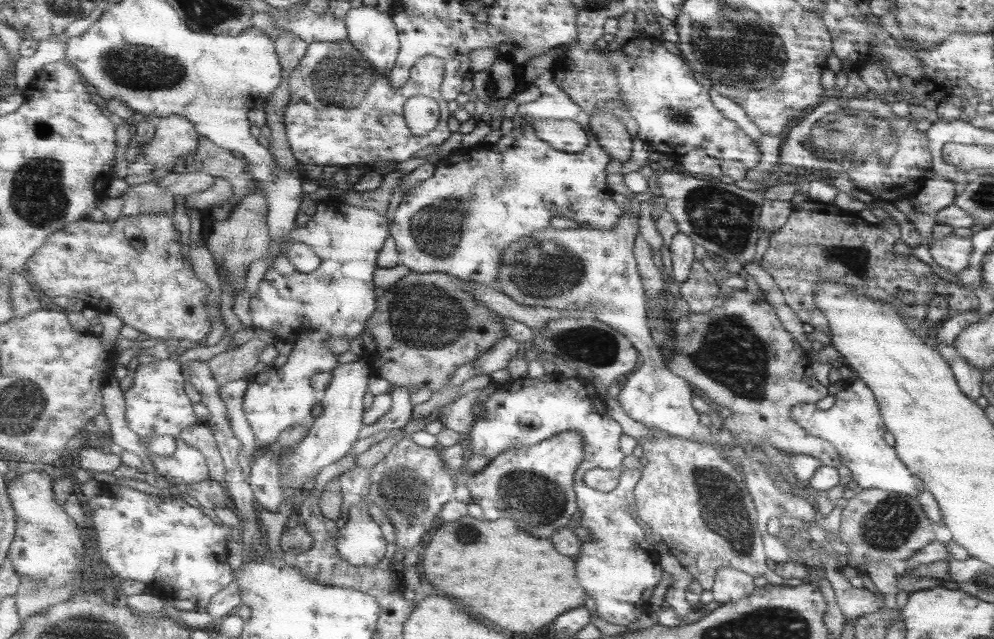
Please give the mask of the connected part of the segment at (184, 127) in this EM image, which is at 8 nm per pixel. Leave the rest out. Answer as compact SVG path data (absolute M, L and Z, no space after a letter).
M173 114L173 116L163 116L157 120L157 134L145 146L145 154L157 168L169 166L171 172L175 170L175 164L189 154L195 154L197 148L201 146L203 134L199 134L197 126L193 120Z

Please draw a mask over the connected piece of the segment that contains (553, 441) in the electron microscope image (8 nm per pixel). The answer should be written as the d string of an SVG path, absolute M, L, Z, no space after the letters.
M565 432L529 448L515 446L497 456L497 460L491 460L483 472L467 482L471 502L483 508L485 520L513 518L527 534L553 538L555 532L567 528L571 518L581 512L575 480L583 460L585 438L579 432Z

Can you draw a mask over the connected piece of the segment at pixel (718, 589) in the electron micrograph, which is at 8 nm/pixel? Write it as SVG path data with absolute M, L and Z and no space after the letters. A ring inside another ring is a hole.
M729 566L719 568L717 582L713 586L715 602L727 604L733 600L741 600L741 598L747 598L753 590L755 590L755 586L753 586L753 578L749 574L729 568Z

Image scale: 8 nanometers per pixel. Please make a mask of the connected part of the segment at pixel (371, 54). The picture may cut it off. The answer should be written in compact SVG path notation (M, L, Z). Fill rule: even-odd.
M361 6L351 8L345 14L345 20L349 28L349 42L361 52L361 56L367 58L367 62L379 74L391 74L397 64L397 56L401 52L401 30L397 28L393 12L379 12L377 6Z

